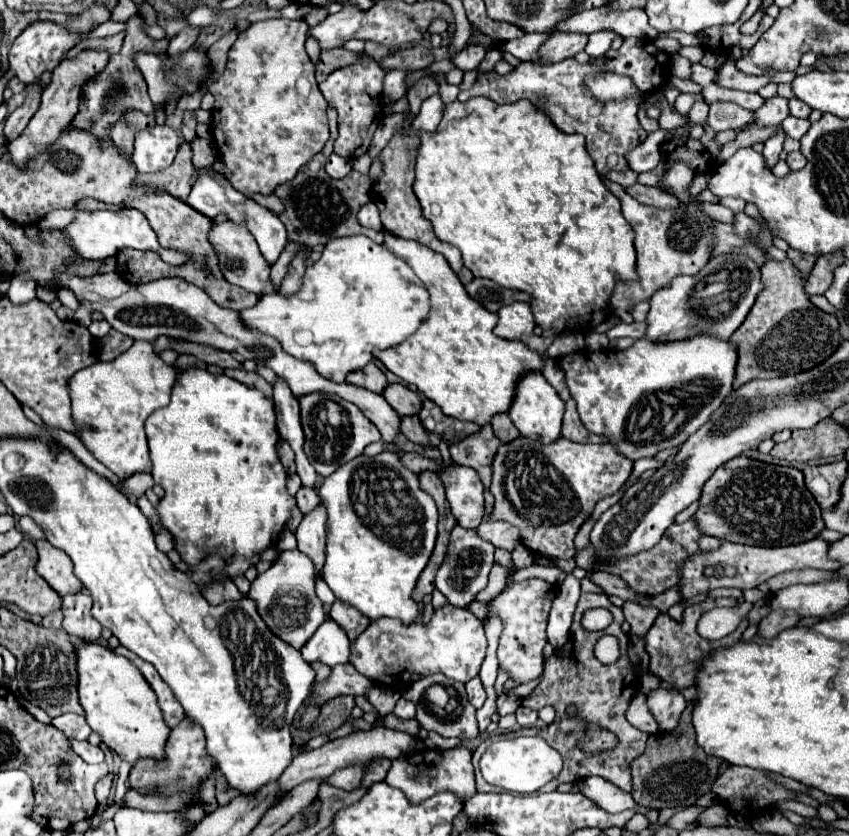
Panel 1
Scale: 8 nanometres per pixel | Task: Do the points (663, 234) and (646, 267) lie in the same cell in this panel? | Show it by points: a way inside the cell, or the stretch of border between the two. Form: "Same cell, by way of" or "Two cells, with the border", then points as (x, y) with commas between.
Same cell, by way of (646, 264)

